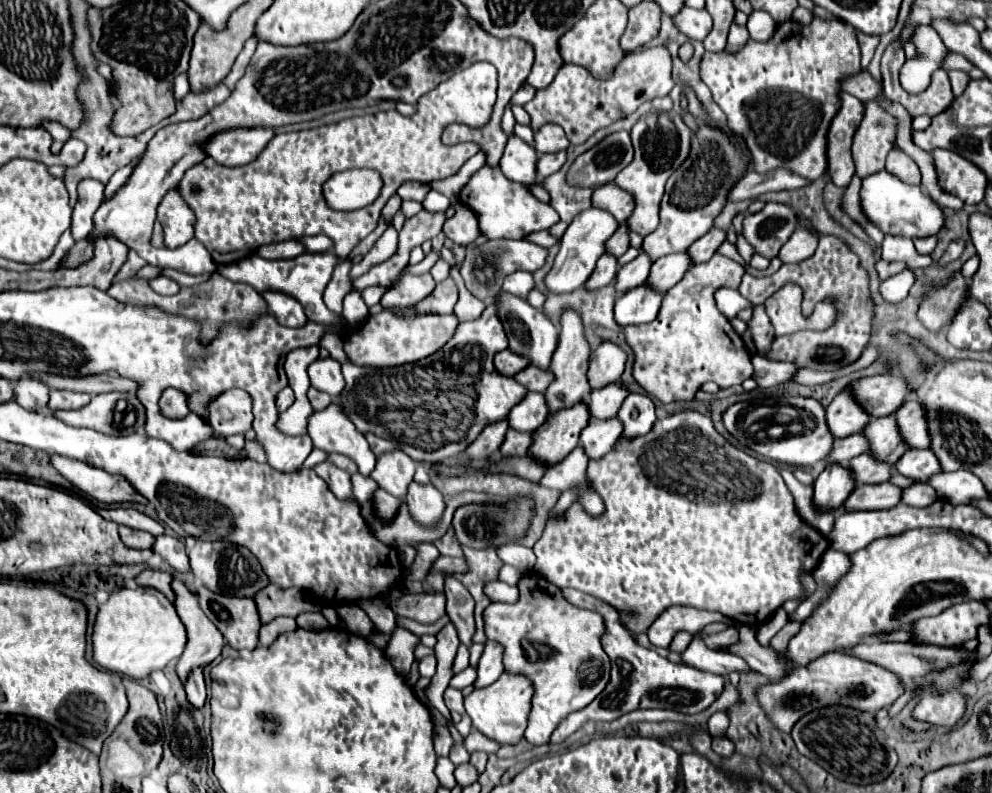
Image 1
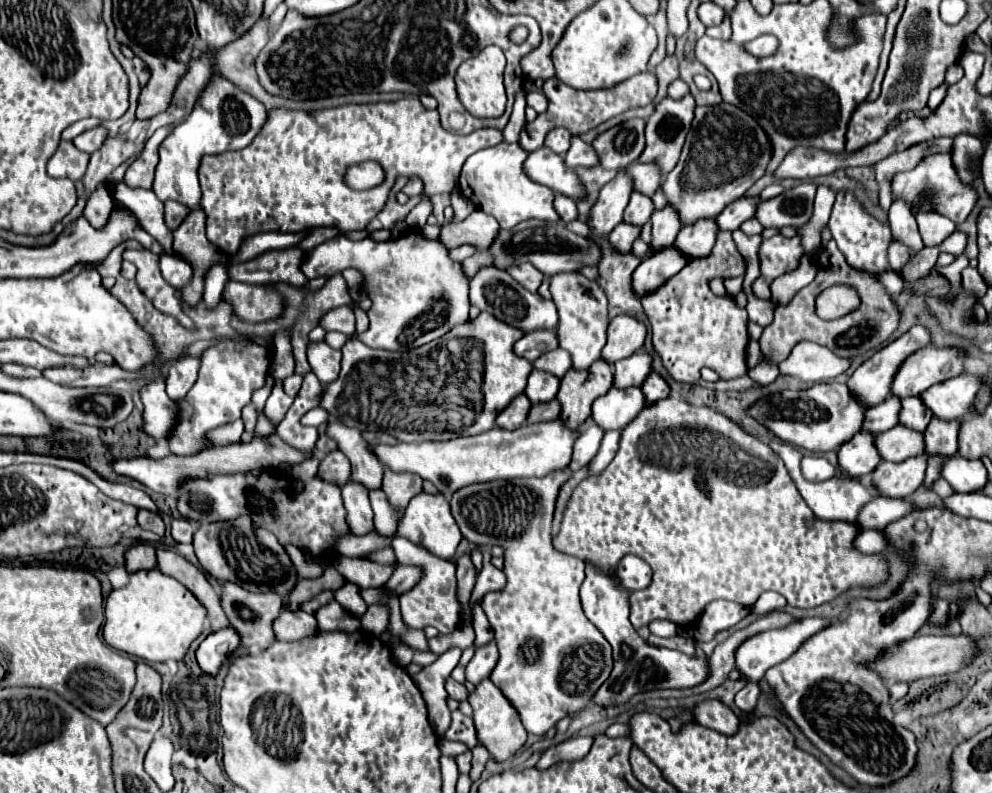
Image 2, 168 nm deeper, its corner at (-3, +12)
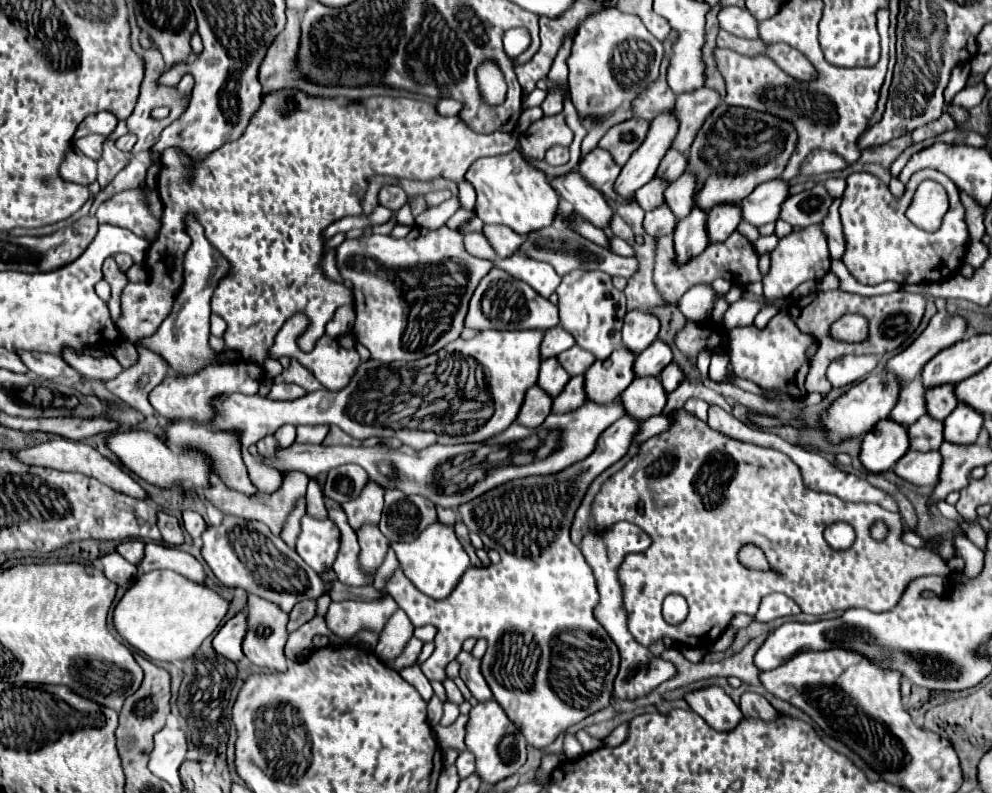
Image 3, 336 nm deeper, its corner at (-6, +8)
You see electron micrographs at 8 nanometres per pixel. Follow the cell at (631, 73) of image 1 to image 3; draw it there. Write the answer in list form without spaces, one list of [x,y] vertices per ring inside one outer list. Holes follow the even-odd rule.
[[[563,115],[541,117],[539,121],[531,123],[529,129],[519,137],[519,145],[523,151],[535,159],[543,159],[547,149],[553,145],[569,147],[573,141],[573,131],[565,125]]]

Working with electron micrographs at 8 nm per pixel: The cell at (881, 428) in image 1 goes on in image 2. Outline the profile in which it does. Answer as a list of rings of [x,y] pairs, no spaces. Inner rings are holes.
[[[920,397],[902,399],[902,413],[900,413],[898,425],[914,427],[914,431],[924,431],[930,419],[932,419],[932,413],[922,405]]]

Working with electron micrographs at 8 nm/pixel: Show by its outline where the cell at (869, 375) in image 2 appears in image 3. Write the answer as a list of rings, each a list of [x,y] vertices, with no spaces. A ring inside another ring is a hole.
[[[937,299],[935,305],[939,311],[929,321],[927,329],[903,353],[895,355],[887,363],[887,371],[895,373],[897,379],[901,379],[901,383],[907,383],[913,377],[917,377],[921,373],[921,367],[925,367],[929,359],[933,359],[939,351],[951,347],[967,335],[967,319],[951,315],[943,299]]]

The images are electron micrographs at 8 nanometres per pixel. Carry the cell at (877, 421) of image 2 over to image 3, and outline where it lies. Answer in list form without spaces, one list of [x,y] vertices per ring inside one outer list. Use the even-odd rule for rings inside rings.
[[[921,377],[903,385],[899,403],[891,411],[891,419],[895,419],[897,423],[903,423],[903,425],[911,425],[921,415],[925,415],[927,413],[927,409],[925,409],[925,391],[927,389],[923,387]]]

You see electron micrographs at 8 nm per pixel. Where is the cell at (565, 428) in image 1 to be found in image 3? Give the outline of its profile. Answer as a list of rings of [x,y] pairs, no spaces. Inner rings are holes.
[[[619,347],[609,355],[605,361],[595,361],[593,367],[585,373],[585,391],[589,401],[595,403],[611,403],[629,387],[629,383],[635,379],[633,373],[635,355],[633,351]]]

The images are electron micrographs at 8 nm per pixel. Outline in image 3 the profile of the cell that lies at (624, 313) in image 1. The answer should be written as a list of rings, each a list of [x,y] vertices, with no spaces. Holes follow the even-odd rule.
[[[693,205],[689,217],[681,219],[675,227],[675,253],[679,263],[685,263],[693,255],[699,255],[709,245],[709,237],[705,231],[705,215],[701,207]]]

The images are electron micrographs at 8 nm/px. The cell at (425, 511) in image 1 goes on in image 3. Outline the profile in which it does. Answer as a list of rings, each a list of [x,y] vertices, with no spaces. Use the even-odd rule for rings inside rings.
[[[433,523],[429,525],[415,541],[411,543],[393,543],[391,545],[399,567],[403,571],[403,575],[427,597],[433,599],[445,599],[447,595],[451,595],[453,587],[457,587],[461,575],[471,567],[469,563],[469,555],[465,553],[465,549],[461,547],[459,539],[455,537],[453,527],[447,527],[443,523]]]

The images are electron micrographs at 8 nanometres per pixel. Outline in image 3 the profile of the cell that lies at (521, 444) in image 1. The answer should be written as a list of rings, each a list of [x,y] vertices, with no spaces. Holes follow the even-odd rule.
[[[577,375],[577,377],[571,377],[569,383],[565,385],[565,389],[555,397],[553,411],[555,413],[573,411],[575,407],[581,407],[585,401],[587,401],[585,381],[583,381],[583,375]]]

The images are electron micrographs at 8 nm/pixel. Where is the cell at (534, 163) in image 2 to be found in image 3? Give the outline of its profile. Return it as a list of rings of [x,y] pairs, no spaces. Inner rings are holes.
[[[567,173],[551,181],[555,191],[573,205],[573,209],[591,225],[605,229],[613,219],[613,209],[607,205],[601,191],[591,187],[579,173]]]

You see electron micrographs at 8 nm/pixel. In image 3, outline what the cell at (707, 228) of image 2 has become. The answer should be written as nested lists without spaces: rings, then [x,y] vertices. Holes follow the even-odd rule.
[[[723,205],[721,207],[713,207],[713,211],[709,211],[709,219],[707,219],[707,233],[711,243],[717,241],[725,241],[741,223],[741,209],[739,205]]]

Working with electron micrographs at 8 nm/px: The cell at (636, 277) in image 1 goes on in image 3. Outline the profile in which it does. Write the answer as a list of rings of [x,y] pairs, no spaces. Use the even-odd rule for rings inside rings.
[[[685,171],[679,179],[675,179],[667,191],[665,191],[665,201],[675,213],[677,219],[683,219],[691,213],[693,207],[693,197],[697,193],[697,175]]]

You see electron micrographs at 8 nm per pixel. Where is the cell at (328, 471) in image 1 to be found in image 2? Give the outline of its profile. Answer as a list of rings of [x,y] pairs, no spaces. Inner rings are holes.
[[[350,479],[350,483],[346,483],[346,487],[340,487],[340,489],[342,489],[344,507],[348,511],[350,531],[354,535],[366,535],[368,531],[374,529],[374,523],[372,523],[374,515],[370,509],[366,487],[362,487],[360,483],[354,483]]]

